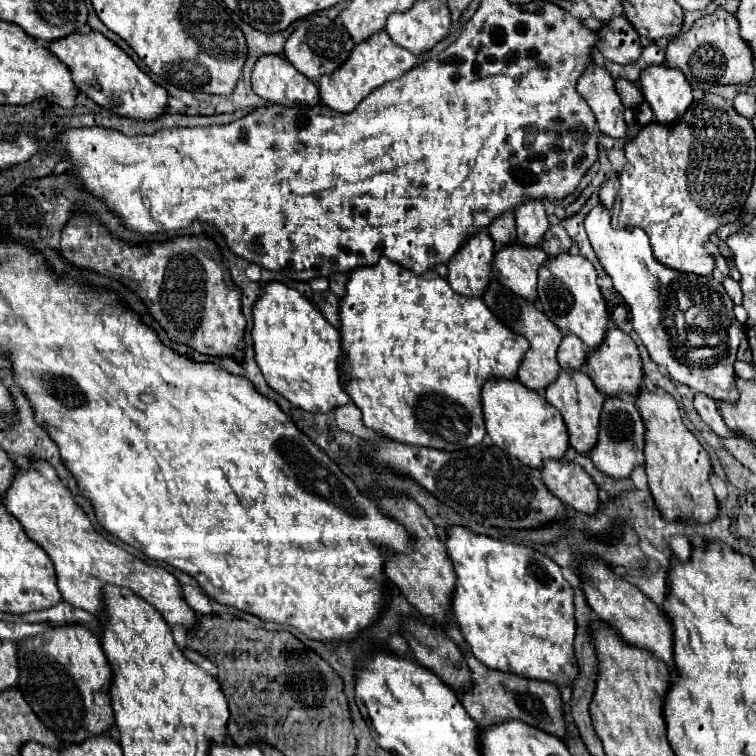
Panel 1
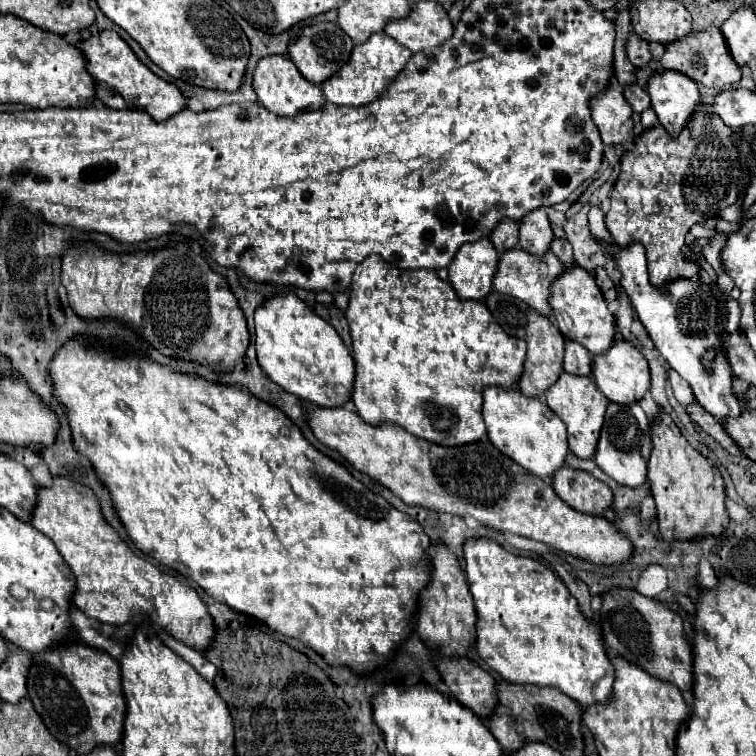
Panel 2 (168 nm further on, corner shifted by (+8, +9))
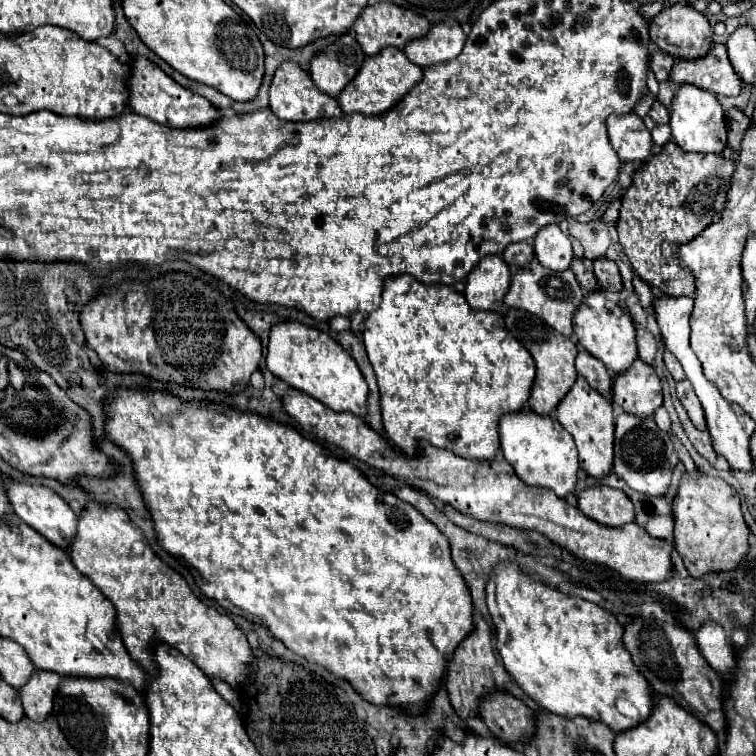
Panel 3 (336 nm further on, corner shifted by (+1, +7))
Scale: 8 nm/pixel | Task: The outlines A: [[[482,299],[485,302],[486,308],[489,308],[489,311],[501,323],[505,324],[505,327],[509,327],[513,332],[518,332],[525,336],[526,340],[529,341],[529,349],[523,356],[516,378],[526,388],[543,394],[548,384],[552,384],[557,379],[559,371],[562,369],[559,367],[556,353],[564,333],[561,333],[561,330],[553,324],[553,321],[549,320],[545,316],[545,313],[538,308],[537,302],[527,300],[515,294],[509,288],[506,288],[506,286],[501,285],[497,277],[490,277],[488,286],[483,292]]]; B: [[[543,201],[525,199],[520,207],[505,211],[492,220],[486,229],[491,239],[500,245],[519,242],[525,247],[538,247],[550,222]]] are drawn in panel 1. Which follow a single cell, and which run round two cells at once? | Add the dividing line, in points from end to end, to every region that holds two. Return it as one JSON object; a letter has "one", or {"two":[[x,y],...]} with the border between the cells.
{"A":"one","B":{"two":[[512,211],[515,234],[518,241]]}}

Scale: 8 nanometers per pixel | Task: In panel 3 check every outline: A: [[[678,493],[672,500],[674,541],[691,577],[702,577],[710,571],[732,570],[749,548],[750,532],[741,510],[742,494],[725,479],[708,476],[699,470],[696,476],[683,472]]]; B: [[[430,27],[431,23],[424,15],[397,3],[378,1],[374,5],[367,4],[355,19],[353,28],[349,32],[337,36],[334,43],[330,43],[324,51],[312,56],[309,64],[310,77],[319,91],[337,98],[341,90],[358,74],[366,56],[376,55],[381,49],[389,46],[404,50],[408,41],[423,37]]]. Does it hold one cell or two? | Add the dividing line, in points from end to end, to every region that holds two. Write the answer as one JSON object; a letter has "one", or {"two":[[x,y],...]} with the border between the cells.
{"A":"one","B":{"two":[[352,29],[354,38],[366,55]]}}

